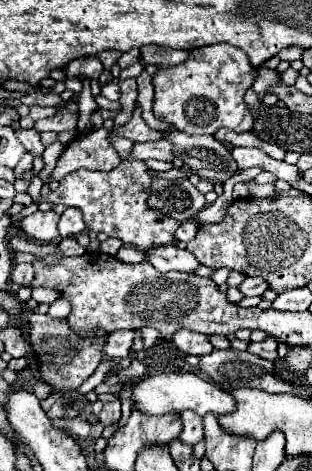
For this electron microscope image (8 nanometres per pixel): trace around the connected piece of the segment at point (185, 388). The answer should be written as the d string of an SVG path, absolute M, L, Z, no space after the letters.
M156 373L156 375L146 375L138 383L132 383L132 395L130 401L132 405L150 415L166 415L166 413L180 413L180 411L196 411L196 415L204 417L206 413L230 413L234 411L234 399L230 393L218 389L216 385L200 379L194 373Z

